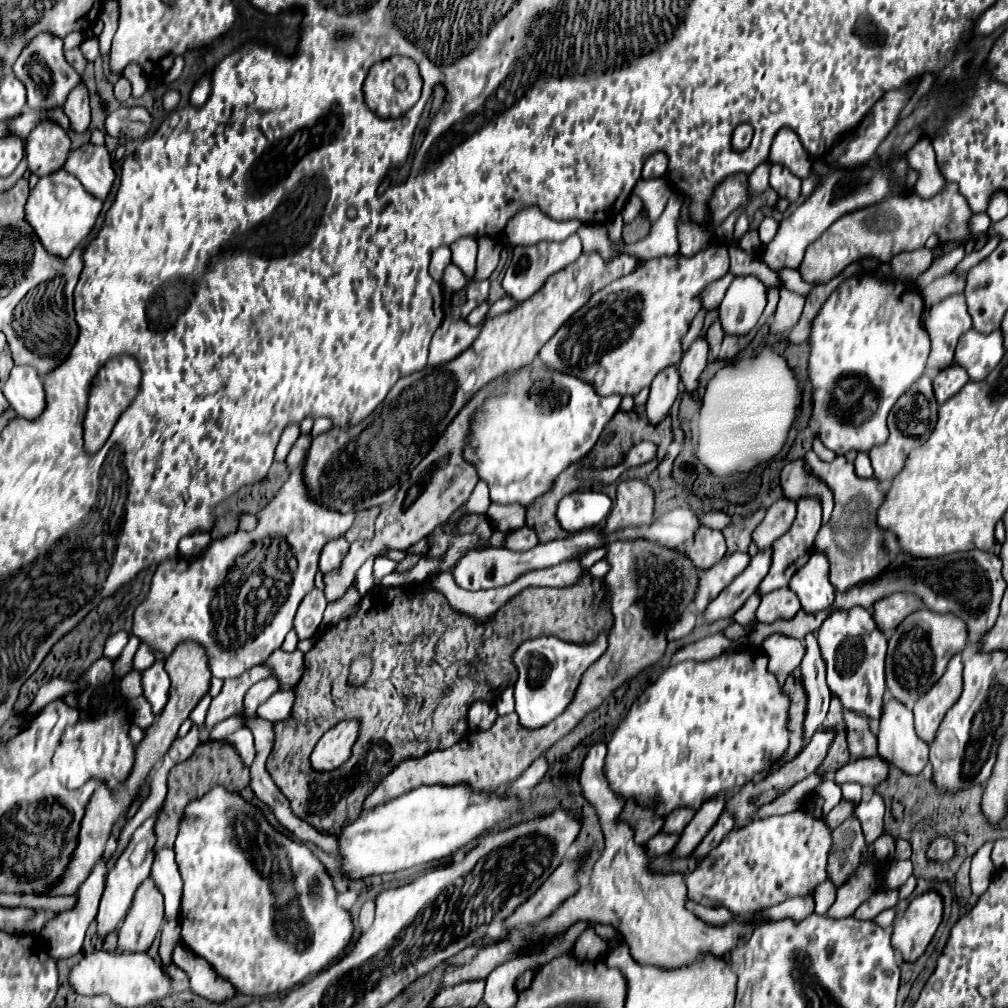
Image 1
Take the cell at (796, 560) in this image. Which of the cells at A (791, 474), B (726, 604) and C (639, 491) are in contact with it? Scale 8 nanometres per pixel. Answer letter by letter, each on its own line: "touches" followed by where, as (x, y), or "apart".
A: touches (818, 499)
B: touches (768, 570)
C: apart

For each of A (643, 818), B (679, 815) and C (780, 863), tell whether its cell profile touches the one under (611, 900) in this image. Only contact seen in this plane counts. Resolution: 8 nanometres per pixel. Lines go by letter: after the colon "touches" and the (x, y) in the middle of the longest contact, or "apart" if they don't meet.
A: touches (634, 834)
B: apart
C: touches (686, 888)

